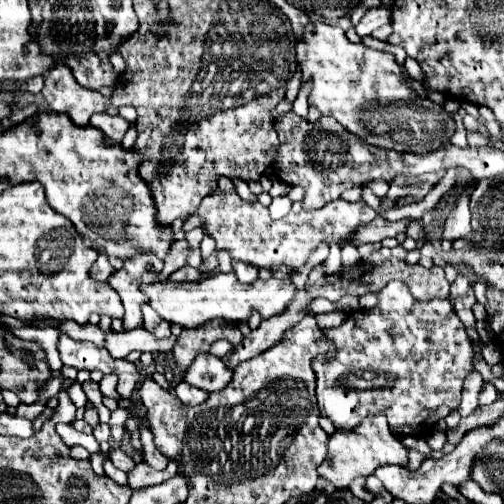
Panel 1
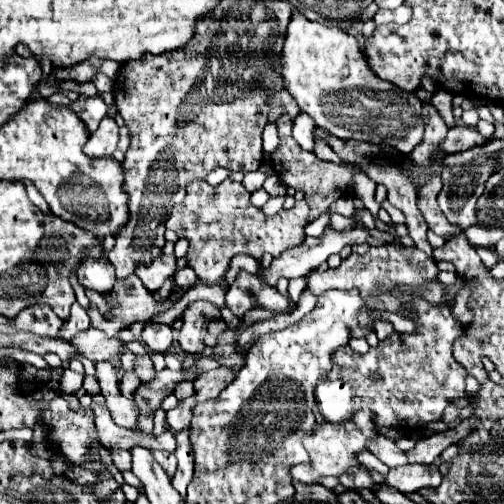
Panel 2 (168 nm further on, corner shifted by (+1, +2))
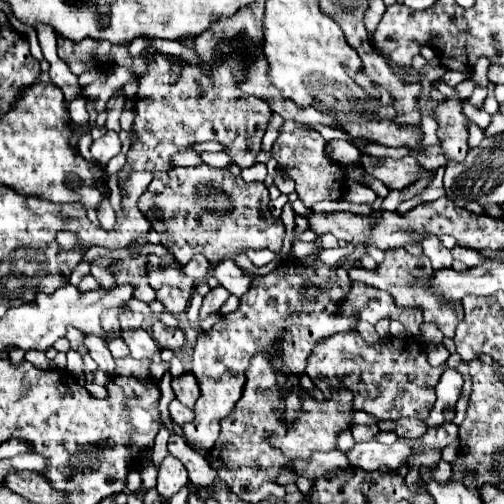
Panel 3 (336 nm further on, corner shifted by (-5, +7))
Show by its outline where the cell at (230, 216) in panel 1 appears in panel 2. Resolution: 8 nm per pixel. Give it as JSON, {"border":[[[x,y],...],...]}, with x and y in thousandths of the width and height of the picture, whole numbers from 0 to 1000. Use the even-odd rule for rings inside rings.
{"border":[[[448,355],[433,371],[421,371],[405,359],[389,359],[373,371],[373,387],[345,415],[393,415],[389,435],[381,427],[341,435],[337,454],[345,454],[357,470],[377,474],[373,494],[373,526],[393,542],[401,562],[437,562],[452,538],[460,510],[488,502],[504,514],[516,514],[524,502],[552,510],[560,498],[595,486],[607,466],[603,454],[587,454],[587,407],[571,419],[556,419],[544,431],[528,431],[520,415],[496,403],[496,383],[480,363],[464,363]]]}

